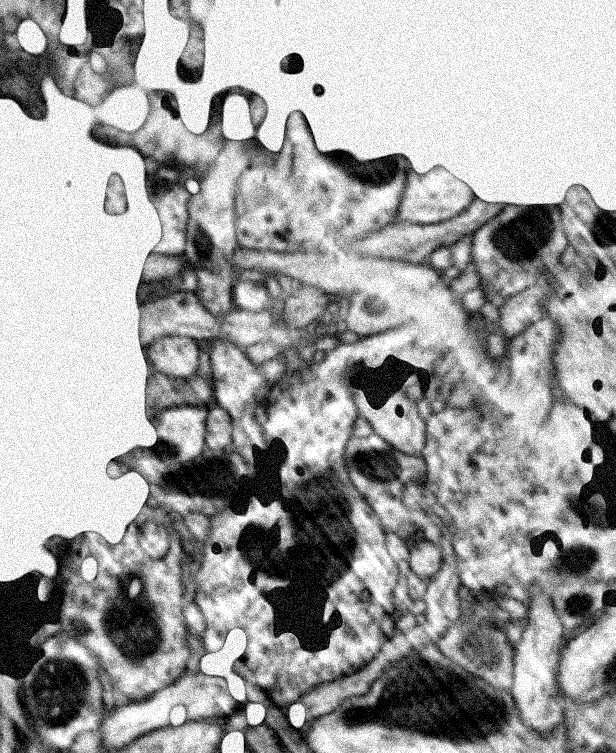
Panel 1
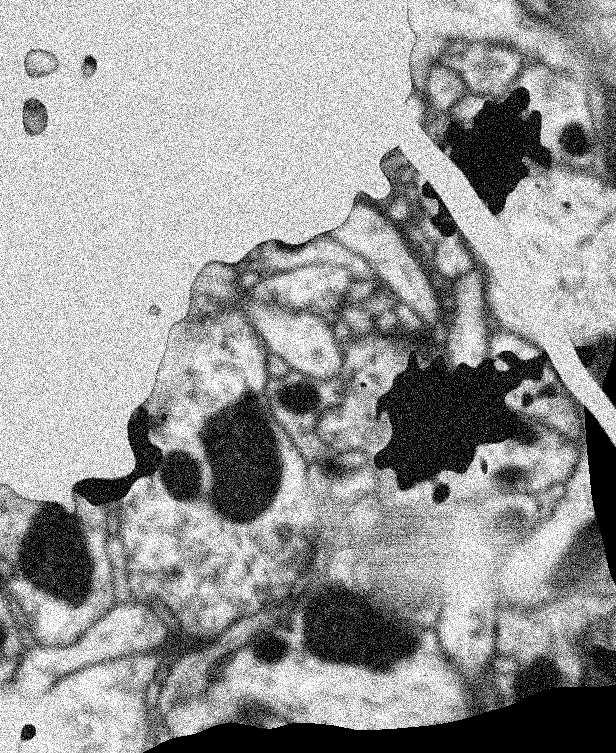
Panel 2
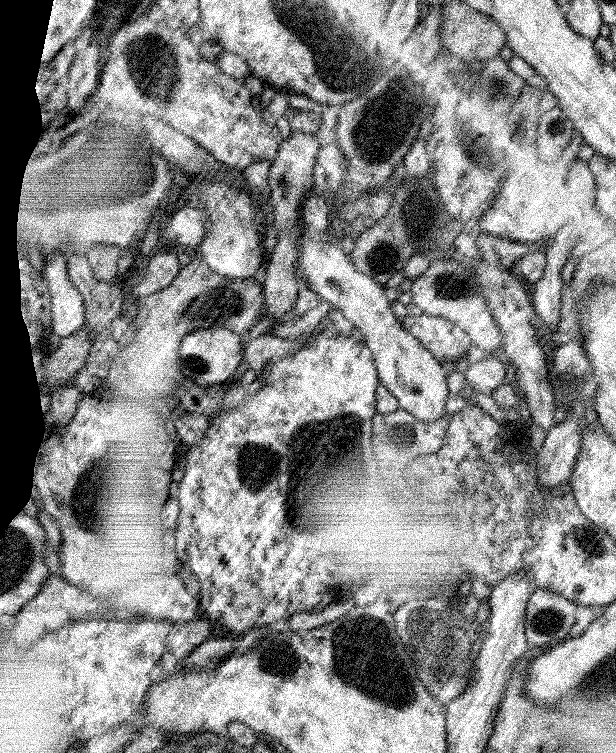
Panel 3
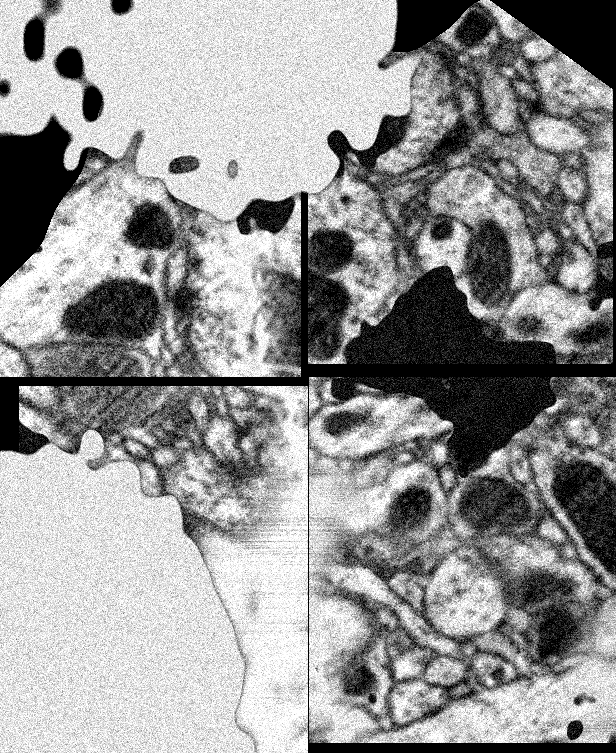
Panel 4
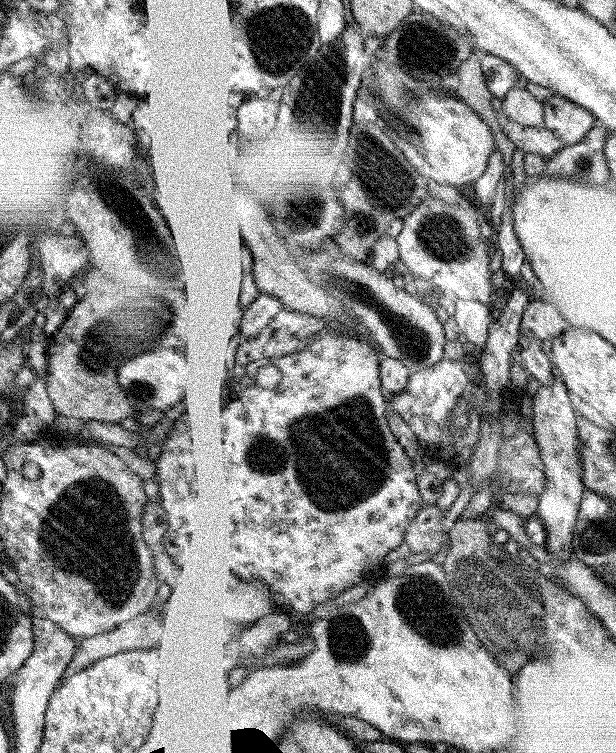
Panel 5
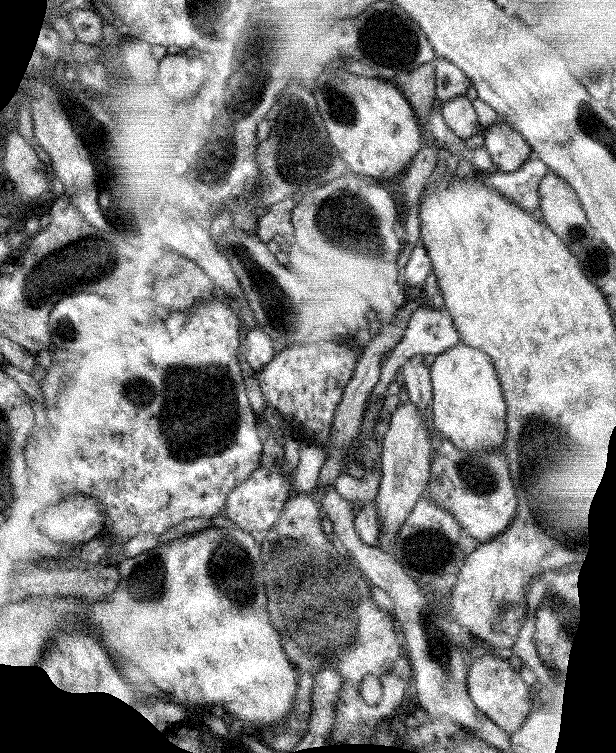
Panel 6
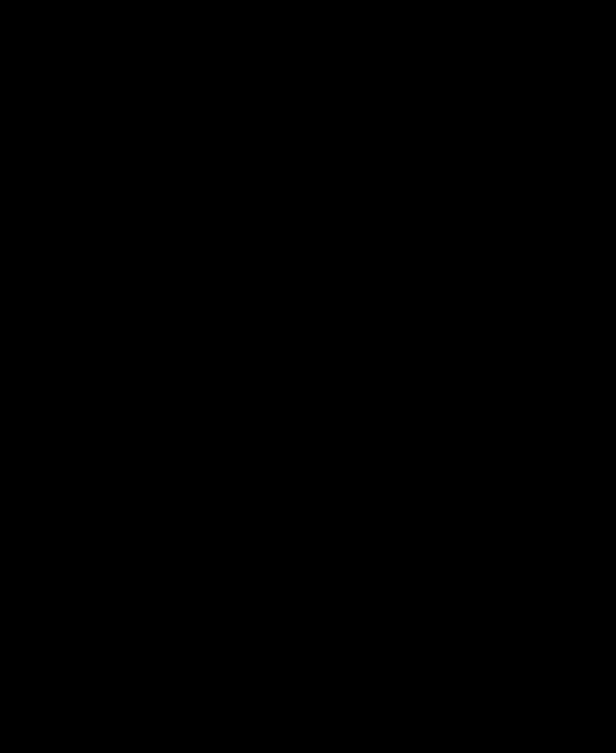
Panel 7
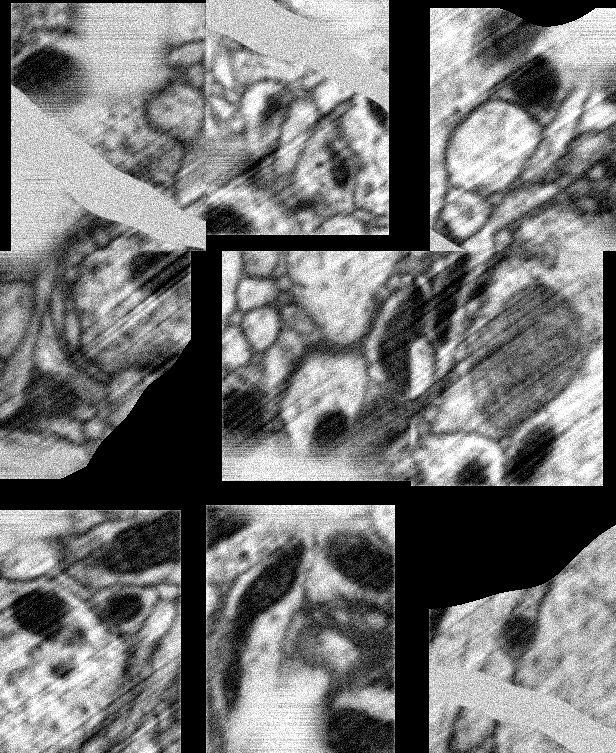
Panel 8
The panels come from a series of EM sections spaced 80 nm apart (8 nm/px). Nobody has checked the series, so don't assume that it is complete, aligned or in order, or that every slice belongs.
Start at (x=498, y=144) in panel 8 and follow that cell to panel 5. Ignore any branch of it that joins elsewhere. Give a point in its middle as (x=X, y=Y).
(x=602, y=388)

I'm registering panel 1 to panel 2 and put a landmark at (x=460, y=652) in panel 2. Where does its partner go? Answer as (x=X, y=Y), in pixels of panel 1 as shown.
(x=530, y=727)

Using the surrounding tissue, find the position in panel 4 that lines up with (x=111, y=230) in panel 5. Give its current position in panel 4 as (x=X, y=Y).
(x=577, y=312)

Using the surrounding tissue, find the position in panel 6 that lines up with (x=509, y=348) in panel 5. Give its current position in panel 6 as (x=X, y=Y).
(x=390, y=350)

